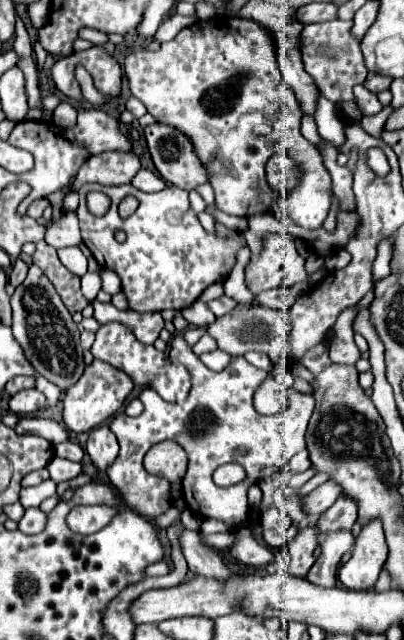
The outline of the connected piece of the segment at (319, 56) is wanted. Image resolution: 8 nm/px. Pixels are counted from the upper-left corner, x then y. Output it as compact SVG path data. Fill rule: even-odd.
M331 20L321 24L307 24L303 28L303 40L301 40L301 54L305 72L315 80L315 86L321 90L325 98L331 102L347 102L353 100L353 86L363 84L367 76L367 68L363 62L363 54L359 48L359 40L349 34L351 22L343 20Z

